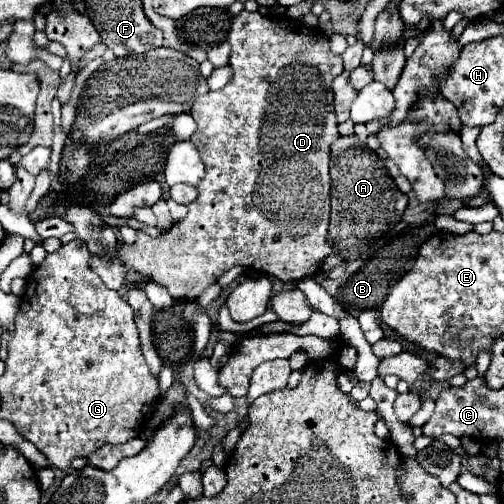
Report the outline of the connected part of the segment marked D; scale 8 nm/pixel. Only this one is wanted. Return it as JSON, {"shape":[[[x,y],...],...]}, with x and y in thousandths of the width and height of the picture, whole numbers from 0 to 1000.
{"shape":[[[478,20],[458,48],[458,63],[450,71],[450,83],[458,87],[458,115],[454,127],[462,135],[462,159],[427,183],[411,183],[403,190],[395,190],[379,214],[379,230],[391,242],[391,258],[379,270],[379,282],[391,290],[399,317],[407,325],[407,353],[387,369],[395,389],[375,405],[375,425],[339,448],[339,456],[323,460],[315,472],[300,472],[288,460],[272,460],[272,480],[252,488],[240,484],[236,488],[236,512],[232,516],[212,516],[212,512],[196,512],[185,508],[181,512],[181,532],[200,548],[204,563],[220,575],[236,575],[244,567],[244,552],[252,548],[256,536],[268,536],[292,552],[300,552],[304,560],[327,567],[335,575],[335,583],[351,595],[387,595],[411,567],[427,563],[431,552],[462,532],[462,528],[490,528],[490,532],[506,532],[514,540],[530,540],[538,548],[546,548],[558,560],[589,560],[597,552],[621,548],[629,544],[641,524],[641,516],[661,500],[657,488],[649,484],[649,452],[653,452],[653,369],[657,369],[657,353],[653,353],[653,317],[657,317],[657,286],[661,278],[673,270],[669,258],[669,234],[665,234],[665,218],[661,218],[661,183],[657,183],[657,163],[681,143],[681,119],[677,111],[661,107],[653,95],[653,75],[633,60],[633,56],[613,56],[597,44],[581,44],[573,48],[565,44],[546,44],[534,40],[530,32],[514,28],[514,24],[490,24]]]}

